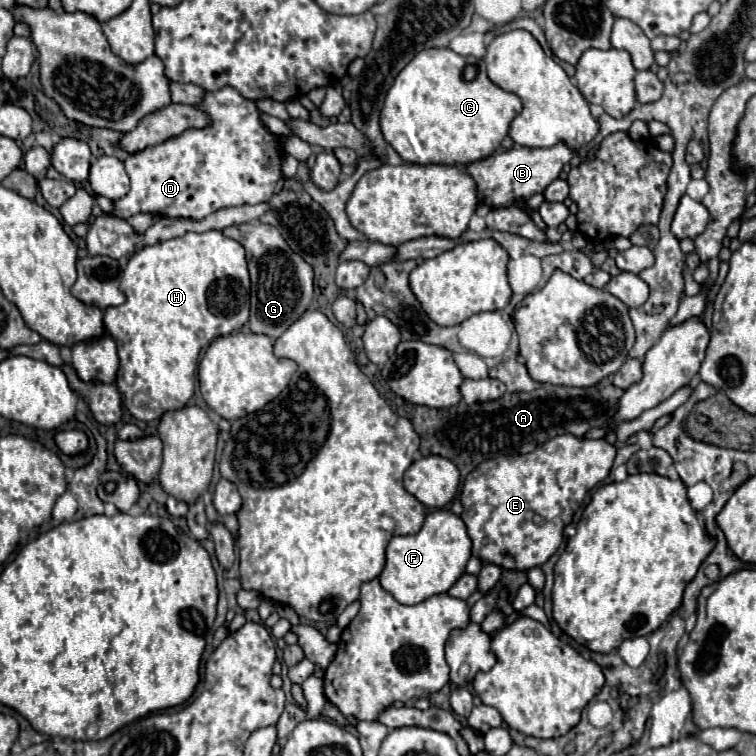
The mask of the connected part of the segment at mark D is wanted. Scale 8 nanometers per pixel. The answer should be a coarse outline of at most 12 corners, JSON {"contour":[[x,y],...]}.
{"contour":[[231,86],[211,124],[125,160],[115,216],[201,220],[261,204],[277,138]]}

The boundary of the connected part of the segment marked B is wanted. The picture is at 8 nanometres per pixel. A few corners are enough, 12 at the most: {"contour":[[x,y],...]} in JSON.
{"contour":[[497,150],[473,162],[479,202],[507,206],[559,178],[575,150]]}

